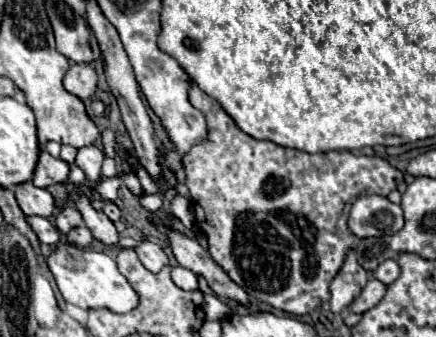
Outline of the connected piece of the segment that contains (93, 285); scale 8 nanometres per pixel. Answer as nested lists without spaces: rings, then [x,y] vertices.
[[[58,244],[46,258],[46,264],[56,280],[62,298],[70,304],[76,304],[84,310],[112,308],[120,314],[130,312],[138,304],[136,292],[132,290],[128,280],[124,280],[124,276],[118,272],[116,262],[104,252],[96,252],[92,248],[78,248],[74,244]]]

